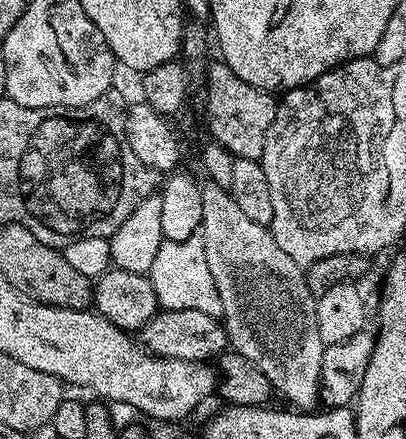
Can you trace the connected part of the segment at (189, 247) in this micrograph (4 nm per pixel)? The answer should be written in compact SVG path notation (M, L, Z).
M195 235L183 241L163 240L148 276L162 309L191 309L221 318L220 295L216 291L216 283L212 283L212 271L208 271L201 236Z

